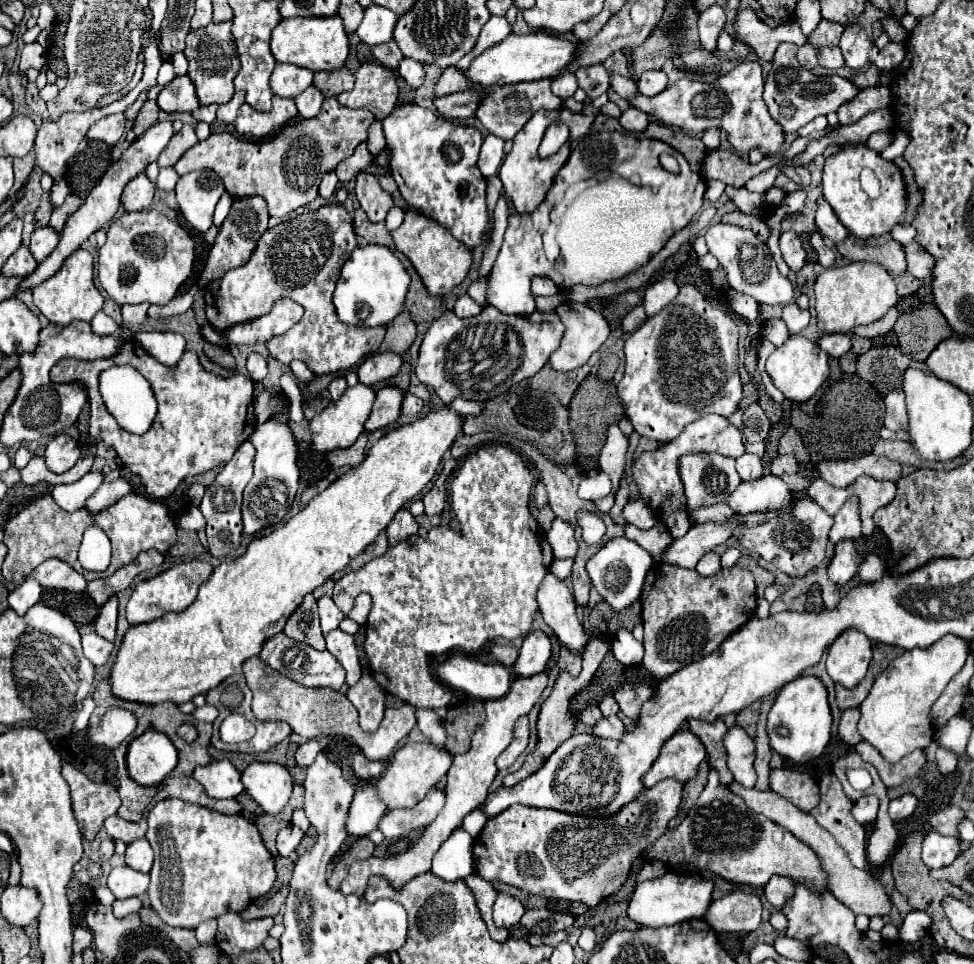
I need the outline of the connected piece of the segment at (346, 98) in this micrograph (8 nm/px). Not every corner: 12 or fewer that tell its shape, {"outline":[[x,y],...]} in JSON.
{"outline":[[364,63],[340,105],[384,119],[398,101],[392,69]]}

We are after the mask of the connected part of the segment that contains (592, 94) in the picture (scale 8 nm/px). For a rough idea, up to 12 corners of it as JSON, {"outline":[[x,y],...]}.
{"outline":[[602,63],[578,67],[574,75],[590,99],[608,91]]}

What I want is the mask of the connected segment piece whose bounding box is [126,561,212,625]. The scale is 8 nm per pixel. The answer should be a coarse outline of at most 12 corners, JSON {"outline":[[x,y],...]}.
{"outline":[[208,561],[176,563],[140,581],[130,625],[180,613],[212,575]]}

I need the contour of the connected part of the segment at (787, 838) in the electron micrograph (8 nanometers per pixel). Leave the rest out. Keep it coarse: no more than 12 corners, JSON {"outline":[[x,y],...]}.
{"outline":[[718,781],[644,851],[726,881],[826,889],[820,861]]}

